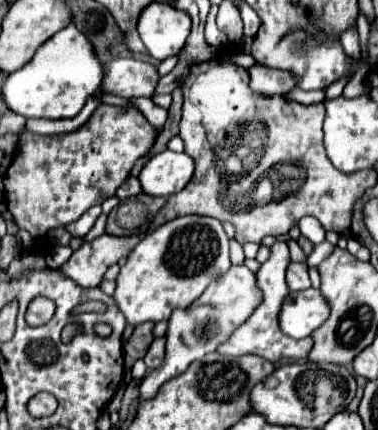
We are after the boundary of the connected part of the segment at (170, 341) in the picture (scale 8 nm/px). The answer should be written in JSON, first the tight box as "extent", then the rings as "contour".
{"extent":[138,266,260,402],"contour":[[[232,266],[224,276],[216,278],[202,296],[190,304],[188,308],[176,308],[168,320],[168,332],[166,332],[166,358],[160,368],[152,370],[142,378],[140,382],[140,396],[138,402],[150,400],[156,396],[156,390],[186,372],[186,368],[194,362],[204,358],[208,352],[214,352],[218,344],[222,344],[248,316],[258,308],[260,304],[260,288],[256,284],[256,274],[242,266]]]}

